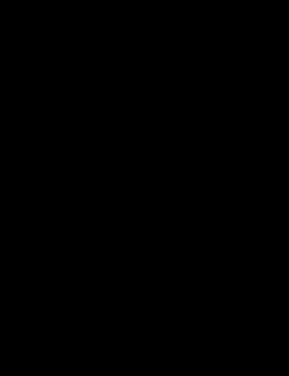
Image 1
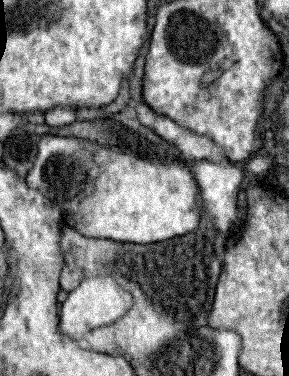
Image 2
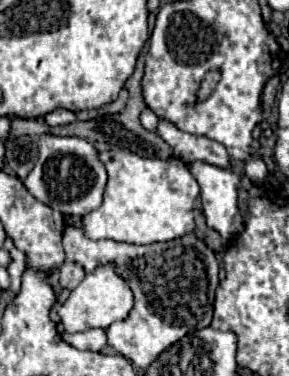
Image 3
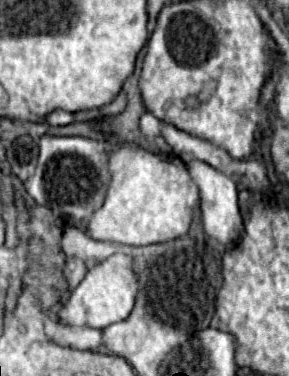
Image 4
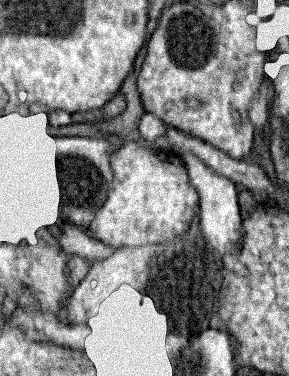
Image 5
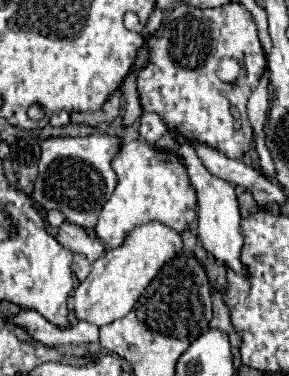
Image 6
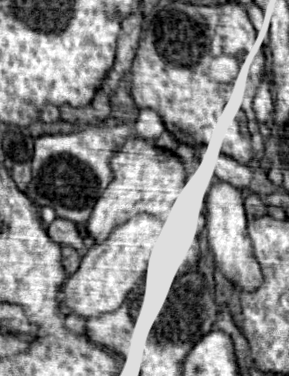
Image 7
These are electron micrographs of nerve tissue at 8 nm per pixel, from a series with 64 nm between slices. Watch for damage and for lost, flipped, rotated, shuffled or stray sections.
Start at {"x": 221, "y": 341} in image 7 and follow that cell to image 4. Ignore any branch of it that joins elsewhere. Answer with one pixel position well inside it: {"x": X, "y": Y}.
{"x": 201, "y": 372}

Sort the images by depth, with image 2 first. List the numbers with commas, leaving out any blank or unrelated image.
2, 3, 4, 5, 6, 7

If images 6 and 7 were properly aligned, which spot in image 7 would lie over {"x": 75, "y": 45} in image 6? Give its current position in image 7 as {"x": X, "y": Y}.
{"x": 60, "y": 38}

